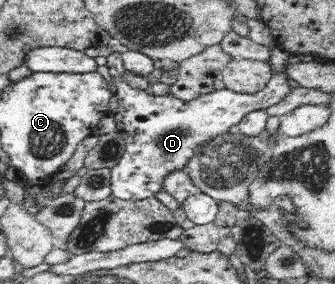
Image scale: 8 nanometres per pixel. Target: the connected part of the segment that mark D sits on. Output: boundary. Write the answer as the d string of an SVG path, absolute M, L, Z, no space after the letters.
M121 53L105 56L106 66L119 98L117 111L112 115L116 130L124 138L126 146L124 155L110 168L112 195L121 200L153 197L153 194L163 190L167 172L183 169L199 144L234 130L246 114L281 102L294 85L287 73L278 73L272 75L265 88L256 94L247 95L223 89L201 95L192 101L181 101L171 96L153 96L150 91L129 87L124 79L127 70L121 56Z

